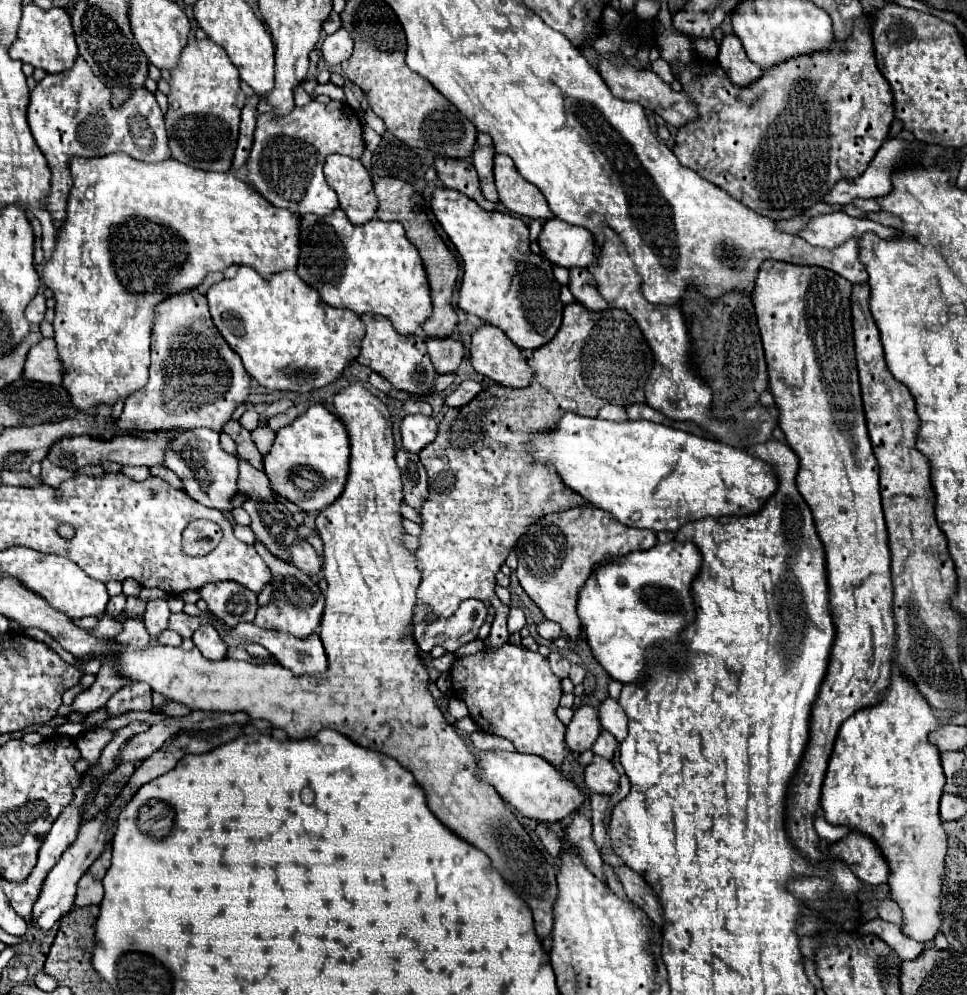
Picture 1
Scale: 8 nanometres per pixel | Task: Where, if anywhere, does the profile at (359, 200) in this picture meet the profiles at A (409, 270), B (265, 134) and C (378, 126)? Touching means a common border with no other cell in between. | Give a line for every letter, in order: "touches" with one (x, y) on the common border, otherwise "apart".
A: touches (354, 223)
B: touches (324, 173)
C: apart

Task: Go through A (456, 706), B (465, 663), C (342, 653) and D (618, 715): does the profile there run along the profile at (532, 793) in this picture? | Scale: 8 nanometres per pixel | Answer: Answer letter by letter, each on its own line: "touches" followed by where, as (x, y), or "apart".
A: apart
B: touches (540, 757)
C: touches (494, 788)
D: apart

